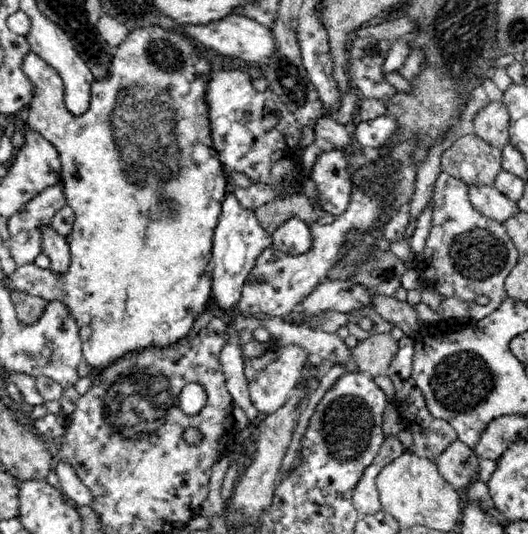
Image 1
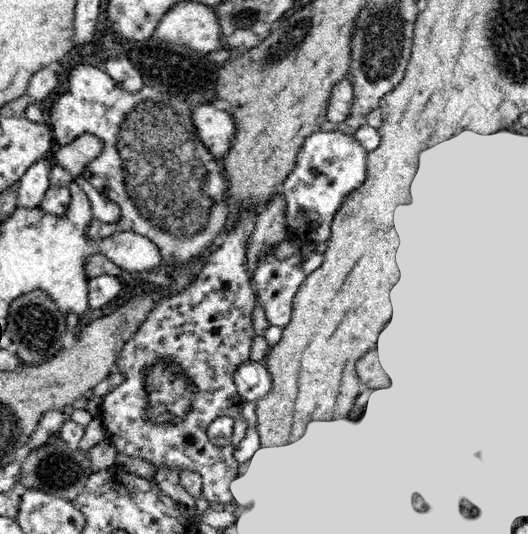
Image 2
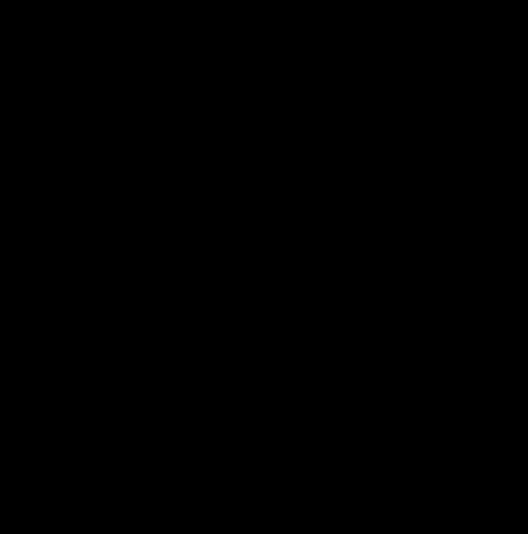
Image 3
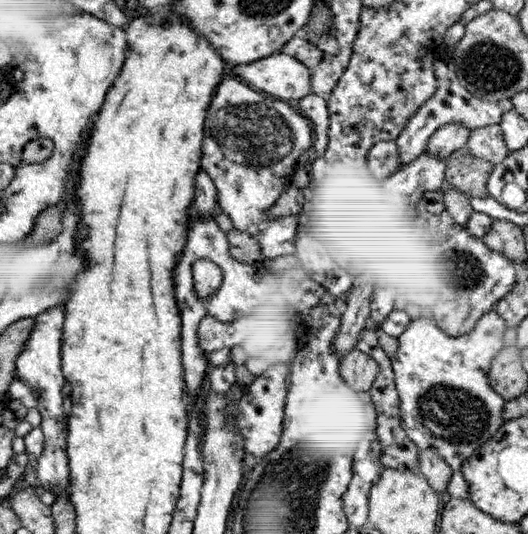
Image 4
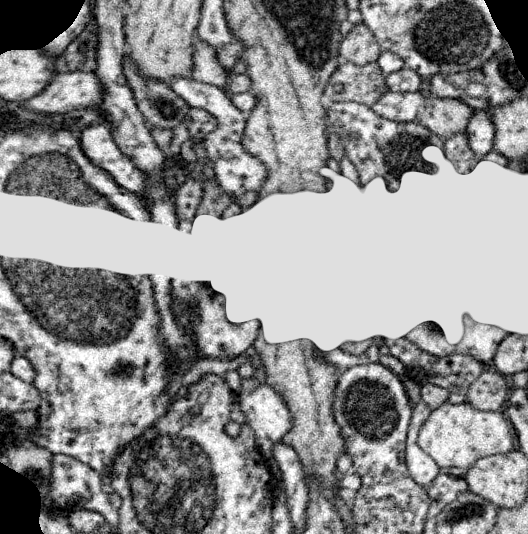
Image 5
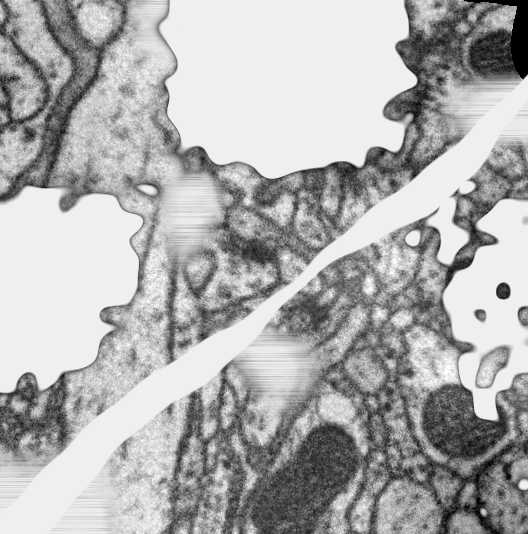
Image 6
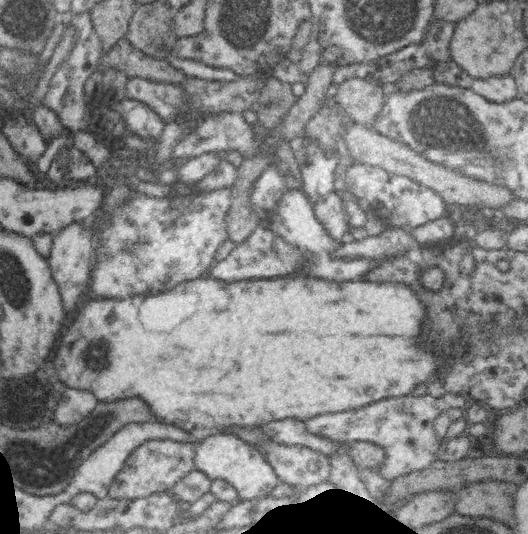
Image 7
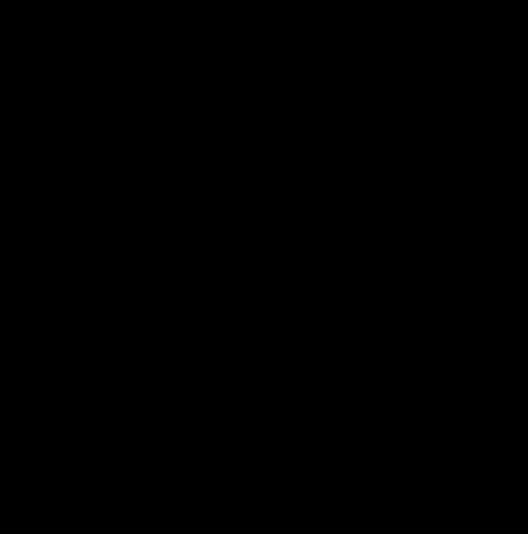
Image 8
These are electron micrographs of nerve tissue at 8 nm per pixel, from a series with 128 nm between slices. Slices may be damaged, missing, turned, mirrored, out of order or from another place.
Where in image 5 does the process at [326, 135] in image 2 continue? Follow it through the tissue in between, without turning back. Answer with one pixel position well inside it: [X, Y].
[237, 172]

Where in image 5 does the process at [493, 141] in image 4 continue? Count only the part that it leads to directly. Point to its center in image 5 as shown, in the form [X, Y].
[359, 46]

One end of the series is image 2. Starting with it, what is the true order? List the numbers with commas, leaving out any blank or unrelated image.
2, 5, 1, 7, 6, 4

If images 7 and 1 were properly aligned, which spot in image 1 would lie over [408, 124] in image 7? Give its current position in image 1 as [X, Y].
[346, 397]

